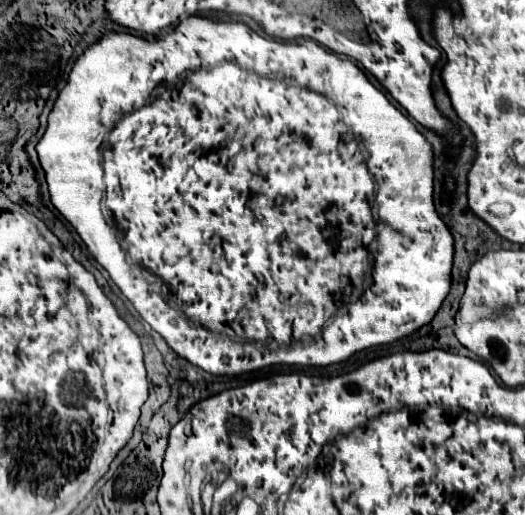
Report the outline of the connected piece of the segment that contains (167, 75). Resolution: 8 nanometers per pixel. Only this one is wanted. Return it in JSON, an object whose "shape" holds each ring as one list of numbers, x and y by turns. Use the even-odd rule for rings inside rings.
{"shape":[[189,16,189,18,181,20,179,26,175,26,169,34,165,34,165,36,161,36,161,38,153,38,153,40,147,40,147,38,141,38,141,36,133,36,133,34,127,34,127,32,105,34,105,36,101,36,95,44,91,44,91,46,75,60,75,64,73,64,73,68,71,68,71,72,69,72,67,84,65,84,65,86,59,90,59,94,57,94,57,100,55,100,53,110,51,110,51,114,49,114,49,120,47,120,45,134,43,134,43,138,39,140,39,144,37,144,37,154,39,154,39,164,41,164,41,168,45,170,47,184,49,184,51,204,53,204,53,206,63,214,63,218,77,230,77,234,79,234,81,240,85,242,85,246,87,246,87,250,91,252,91,256,109,272,109,276,111,276,109,286,111,286,110,289,112,289,113,293,115,292,115,287,111,280,113,280,113,282,119,286,119,290,123,292,123,296,125,297,121,295,118,301,111,300,111,304,115,306,117,314,125,320,125,324,129,326,127,318,131,316,133,320,139,320,143,328,145,328,145,324,151,326,155,332,159,332,159,334,165,338,165,342,167,342,181,358,189,360,191,364,195,364,195,366,199,366,199,368,203,368,205,372,215,374,215,376,237,376,237,374,251,372,251,370,259,370,259,368,273,366,273,364,331,366,331,364,345,362,345,360,349,360,353,354,357,354,357,352,361,352,361,350,365,350,365,348,391,344,391,342,395,342,395,340,399,340,399,338,405,338,405,336,413,334,413,332,419,330,421,326,429,324,429,322,433,320,433,316,437,314,437,310,441,308,443,300,447,298,449,290,451,290,453,234,451,234,449,226,439,218,439,214,437,214,437,210,435,210,435,202,433,202,433,146,431,146,431,144,425,140,425,136,415,128,415,124,413,124,407,116,403,116,403,114,387,100,387,96,385,96,381,90,377,90,377,88,369,82,369,78,365,76,365,72,363,72,355,62,351,62,349,58,341,58,339,54,333,54,331,50,324,48,319,42,315,42,315,40,309,40,309,38,291,40,291,42,277,42,275,38,257,34,257,32,251,30,245,22,231,22,231,20,225,22,225,20,221,20,221,18,207,18,207,16],[243,68,251,70,252,68,270,68,271,72,275,72,275,74,273,74,273,76,259,76,259,74,249,72,249,70,243,70],[145,92,149,94,151,102,149,102,149,104,143,104,143,106,139,106,139,108,135,108,135,104,147,100],[99,144,101,144,101,154,103,154,103,166,99,164],[103,172,105,172,105,186,107,186,105,204,107,204,107,208,113,212,113,220,115,220,117,226,121,228,121,240,123,240,123,244,127,244,127,256,131,256,131,264,139,264,141,268,145,268,145,270,153,272,155,276,159,276,159,278,155,278,155,284,159,284,159,294,153,294,151,286,149,286,145,280,135,280,135,274,131,272,131,266,127,264,127,260,125,260,125,256,123,256,123,248,119,248,119,238,115,236,115,232,111,232,111,226,107,224,105,216,103,216,101,210,99,210,99,202,103,200],[371,174,375,176,375,180,377,180,377,184,379,184,379,192,377,192,377,216,373,216,373,212,371,212,373,206,375,206,375,180,371,180],[371,256,375,258,375,264,373,264,373,284,371,284,371,288,365,288,365,290,363,290,363,280,365,280,365,272,367,272,369,264,371,264]]}

